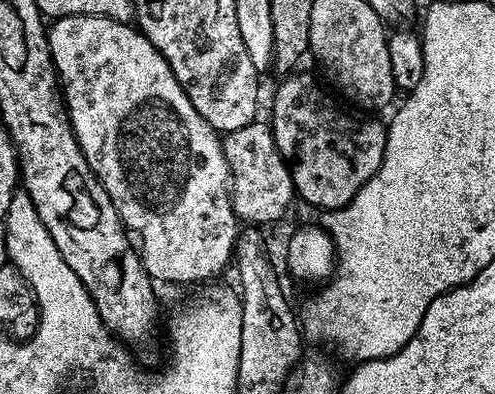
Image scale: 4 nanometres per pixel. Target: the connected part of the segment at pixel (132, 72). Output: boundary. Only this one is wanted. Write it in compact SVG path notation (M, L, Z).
M59 16L48 25L49 53L53 59L53 69L59 77L59 87L65 101L65 111L69 113L69 121L73 127L75 138L91 166L91 170L99 178L99 182L107 190L115 210L119 214L122 224L135 237L139 245L141 265L145 267L145 273L154 281L166 280L169 284L197 284L204 285L213 282L225 267L230 267L233 260L233 247L237 245L237 233L239 221L233 212L231 199L231 177L227 158L223 154L221 145L222 137L212 126L191 106L191 98L179 86L175 74L171 74L171 66L155 46L141 32L138 32L132 23L124 24L118 20L112 20L106 16Z

